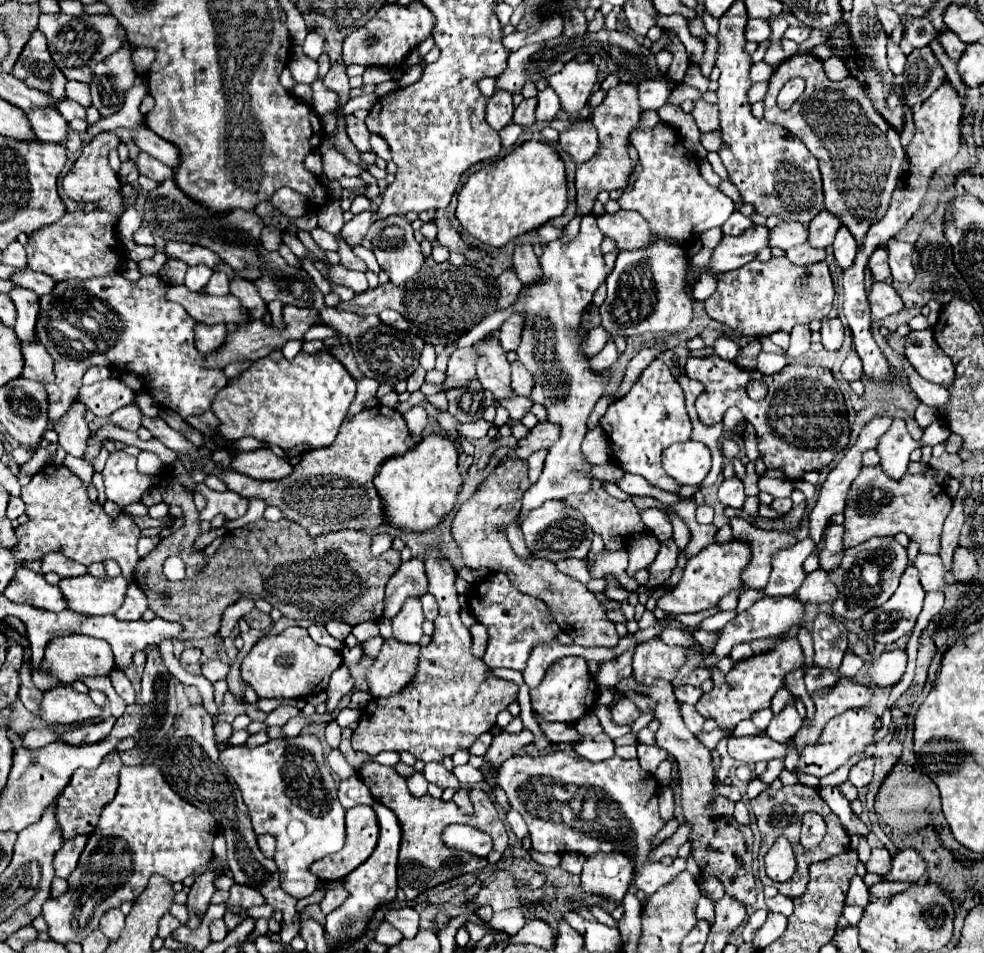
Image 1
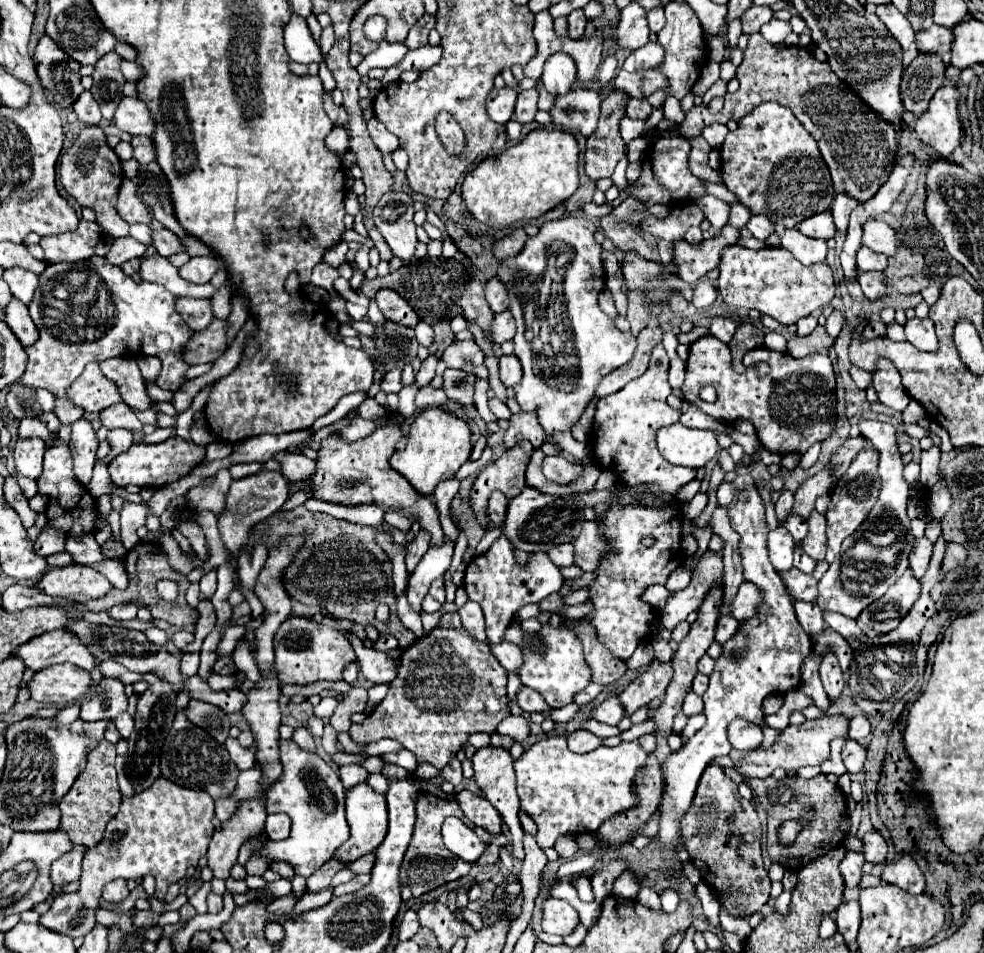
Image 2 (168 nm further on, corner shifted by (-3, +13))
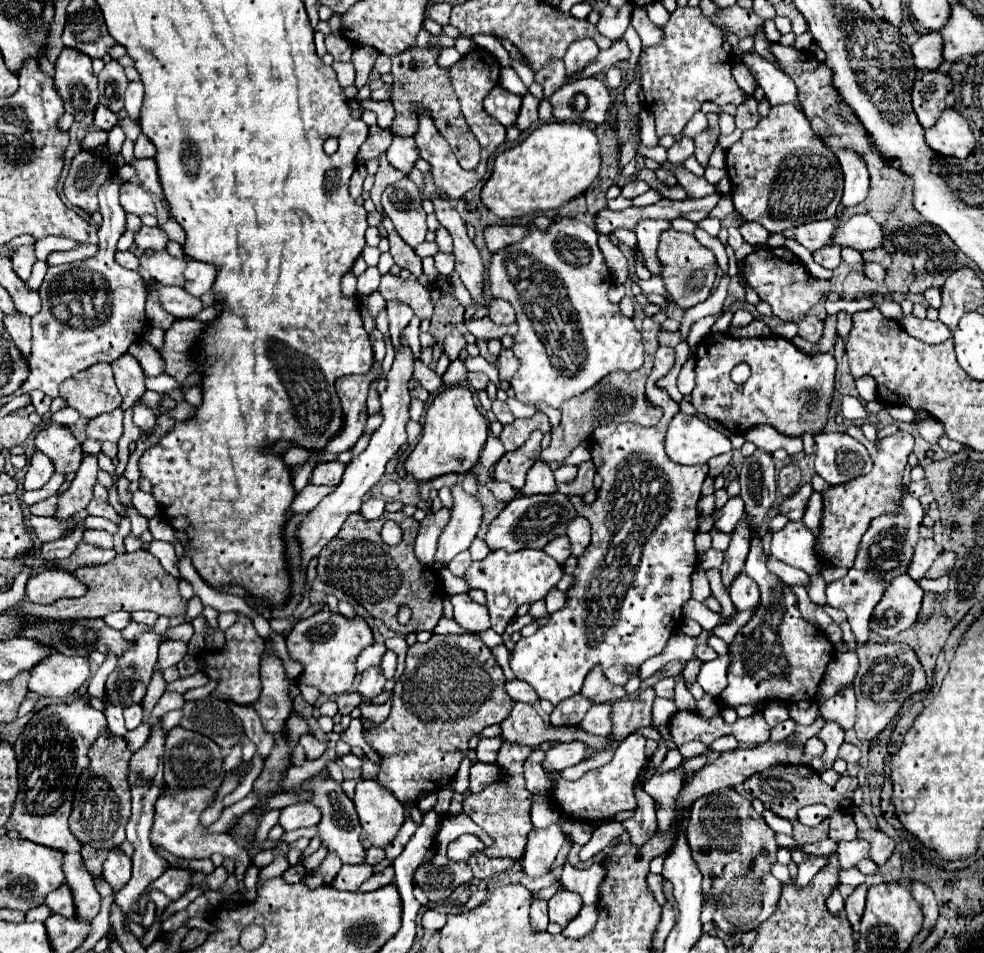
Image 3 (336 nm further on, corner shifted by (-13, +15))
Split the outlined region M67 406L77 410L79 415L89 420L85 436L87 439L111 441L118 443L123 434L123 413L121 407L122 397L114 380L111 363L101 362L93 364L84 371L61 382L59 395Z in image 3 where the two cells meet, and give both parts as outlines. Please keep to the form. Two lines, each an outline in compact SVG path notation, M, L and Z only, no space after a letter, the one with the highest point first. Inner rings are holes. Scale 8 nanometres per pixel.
M107 362L93 364L61 382L58 396L87 420L114 412L122 403L111 363Z
M116 408L114 412L104 413L87 424L85 436L87 439L100 440L101 442L111 441L118 443L123 434L123 415L122 408Z

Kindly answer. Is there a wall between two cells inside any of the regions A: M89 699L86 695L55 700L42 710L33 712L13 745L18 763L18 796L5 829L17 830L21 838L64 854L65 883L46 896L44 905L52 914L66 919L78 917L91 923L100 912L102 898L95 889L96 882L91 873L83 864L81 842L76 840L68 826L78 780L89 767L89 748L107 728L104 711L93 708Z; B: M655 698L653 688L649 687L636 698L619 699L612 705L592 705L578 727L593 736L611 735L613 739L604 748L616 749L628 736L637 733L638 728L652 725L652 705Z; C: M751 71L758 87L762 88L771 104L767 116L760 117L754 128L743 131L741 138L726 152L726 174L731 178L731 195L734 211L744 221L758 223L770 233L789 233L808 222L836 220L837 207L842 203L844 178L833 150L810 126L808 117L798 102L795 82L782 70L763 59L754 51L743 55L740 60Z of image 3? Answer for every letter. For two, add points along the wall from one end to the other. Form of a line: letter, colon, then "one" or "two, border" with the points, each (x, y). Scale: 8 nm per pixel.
A: two, border (66, 882), (72, 899), (76, 916)
B: two, border (611, 705), (611, 720), (611, 734)
C: two, border (772, 107), (777, 104), (788, 103), (800, 109)

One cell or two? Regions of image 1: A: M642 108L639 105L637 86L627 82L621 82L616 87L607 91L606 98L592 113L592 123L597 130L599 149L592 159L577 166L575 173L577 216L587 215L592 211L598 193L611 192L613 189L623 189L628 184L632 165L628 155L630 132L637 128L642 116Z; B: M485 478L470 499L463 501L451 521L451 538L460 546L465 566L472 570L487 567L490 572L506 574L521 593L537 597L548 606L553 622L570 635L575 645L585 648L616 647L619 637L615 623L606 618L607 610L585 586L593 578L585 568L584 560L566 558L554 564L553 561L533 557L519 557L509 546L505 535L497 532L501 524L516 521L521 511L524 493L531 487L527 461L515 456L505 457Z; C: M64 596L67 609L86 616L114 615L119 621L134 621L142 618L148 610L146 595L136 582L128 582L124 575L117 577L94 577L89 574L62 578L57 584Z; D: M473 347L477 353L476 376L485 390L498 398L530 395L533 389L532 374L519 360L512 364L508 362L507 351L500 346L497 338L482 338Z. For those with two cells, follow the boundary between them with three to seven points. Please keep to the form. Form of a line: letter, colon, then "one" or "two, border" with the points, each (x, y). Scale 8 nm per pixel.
A: one
B: two, border (556, 564), (555, 567), (558, 570), (584, 584)
C: two, border (129, 582), (122, 604), (112, 613)
D: two, border (511, 364), (510, 386), (515, 394)

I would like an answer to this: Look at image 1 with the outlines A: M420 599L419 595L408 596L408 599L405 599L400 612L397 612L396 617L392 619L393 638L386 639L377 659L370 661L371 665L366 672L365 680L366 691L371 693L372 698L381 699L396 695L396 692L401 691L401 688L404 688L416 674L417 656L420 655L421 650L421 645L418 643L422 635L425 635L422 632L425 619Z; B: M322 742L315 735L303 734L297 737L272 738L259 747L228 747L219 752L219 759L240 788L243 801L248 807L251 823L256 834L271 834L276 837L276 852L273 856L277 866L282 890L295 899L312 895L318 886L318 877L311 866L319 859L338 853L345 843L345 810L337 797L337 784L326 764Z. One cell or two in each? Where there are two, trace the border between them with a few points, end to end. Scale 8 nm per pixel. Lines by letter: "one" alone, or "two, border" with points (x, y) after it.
A: two, border (393, 638), (402, 642), (417, 644)
B: one

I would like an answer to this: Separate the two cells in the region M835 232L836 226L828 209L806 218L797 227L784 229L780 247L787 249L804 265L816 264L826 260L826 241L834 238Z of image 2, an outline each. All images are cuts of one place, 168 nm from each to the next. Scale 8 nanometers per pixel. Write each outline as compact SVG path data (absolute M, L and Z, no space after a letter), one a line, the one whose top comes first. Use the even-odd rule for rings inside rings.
M830 209L806 218L796 228L800 230L800 233L806 234L808 238L816 238L820 241L827 241L836 235L836 226Z
M796 227L783 230L780 247L787 249L804 265L823 262L828 253L826 241L808 238L806 234L800 233Z

